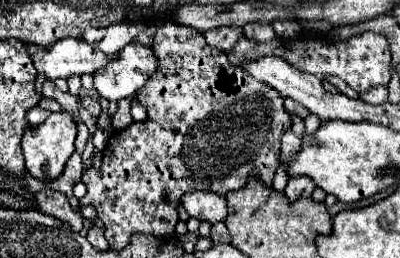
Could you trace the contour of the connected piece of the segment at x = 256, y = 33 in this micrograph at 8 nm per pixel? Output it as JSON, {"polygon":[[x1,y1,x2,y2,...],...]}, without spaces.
{"polygon":[[251,22,251,24,243,26,243,34,247,34,247,38,251,38,255,42,267,42,275,36,273,26,271,24,261,24,261,22]]}

